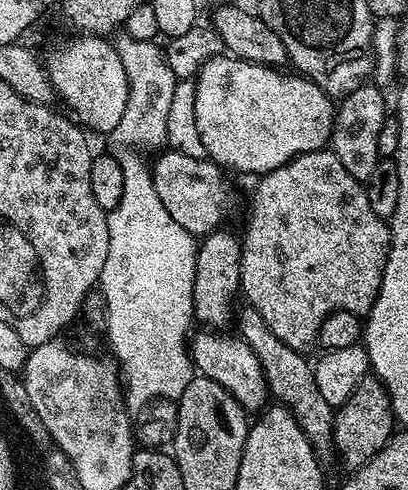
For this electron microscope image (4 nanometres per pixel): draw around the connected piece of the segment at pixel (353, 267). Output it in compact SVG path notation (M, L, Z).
M330 149L305 152L304 155L299 155L279 168L264 174L259 181L260 183L255 187L255 196L251 199L251 216L247 219L247 232L242 232L241 235L243 244L241 277L239 278L241 291L244 296L247 294L246 302L253 309L257 309L257 313L261 313L265 325L269 325L269 329L274 335L281 341L285 341L285 345L289 345L293 350L306 352L307 346L318 340L319 330L329 312L351 311L354 315L363 317L375 304L385 273L387 254L391 248L391 229L388 220L377 217L377 213L373 213L373 205L369 205L366 186L356 181L353 173L349 173L349 169L345 169L345 165L341 165L339 158Z

